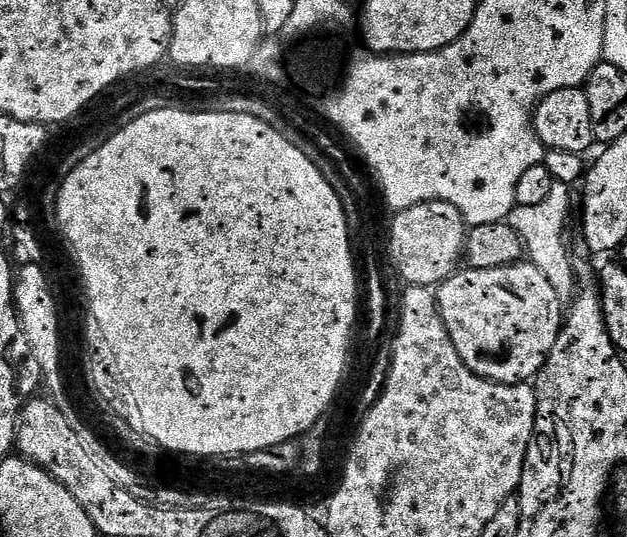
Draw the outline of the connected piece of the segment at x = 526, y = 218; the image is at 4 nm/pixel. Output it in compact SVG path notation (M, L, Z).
M556 182L551 193L539 205L517 204L507 220L524 243L524 252L527 254L528 262L533 263L539 269L539 273L547 277L547 281L551 281L551 287L563 301L572 300L575 294L575 263L572 258L569 260L569 239L565 236L569 231L569 214L572 211L574 214L575 211L575 199L573 203L569 191L571 191L570 184Z

